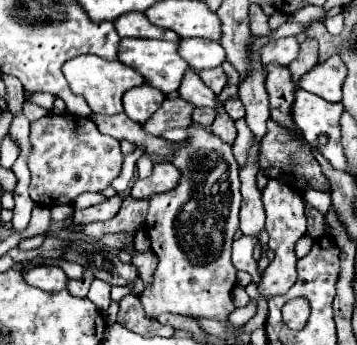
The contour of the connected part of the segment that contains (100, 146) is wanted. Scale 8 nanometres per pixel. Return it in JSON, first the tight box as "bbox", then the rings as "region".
{"bbox":[29,113,123,207],"region":[[[49,113],[31,123],[31,145],[33,145],[33,151],[29,155],[29,171],[31,171],[29,193],[31,193],[31,199],[43,207],[73,205],[73,201],[85,191],[103,191],[111,187],[113,179],[121,173],[123,153],[121,153],[119,141],[109,135],[103,135],[89,117]]]}

